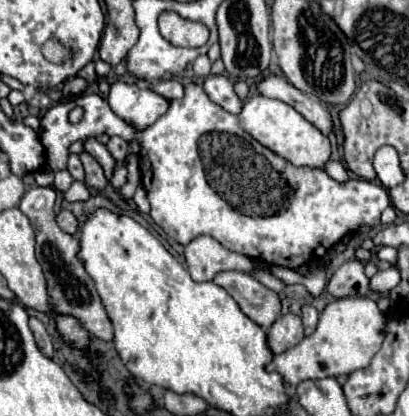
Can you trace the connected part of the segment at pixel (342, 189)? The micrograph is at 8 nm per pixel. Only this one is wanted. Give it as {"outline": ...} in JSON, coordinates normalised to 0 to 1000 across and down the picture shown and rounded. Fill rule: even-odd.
{"outline":[[[472,197],[452,202],[452,231],[443,240],[418,240],[413,264],[355,313],[335,313],[330,303],[296,288],[267,260],[262,240],[242,226],[198,226],[178,240],[125,255],[100,279],[100,308],[105,317],[95,332],[110,351],[110,380],[125,409],[164,404],[169,351],[218,327],[267,322],[296,327],[311,341],[340,341],[345,438],[369,486],[369,524],[384,543],[399,548],[408,567],[418,567],[438,587],[462,587],[477,567],[511,563],[545,596],[609,620],[633,620],[658,639],[731,644],[756,630],[785,625],[853,558],[868,558],[888,543],[927,543],[932,510],[956,490],[946,457],[927,438],[888,428],[824,438],[785,404],[726,404],[707,394],[707,385],[677,375],[672,365],[633,346],[589,303],[579,303],[579,279],[521,250],[501,216]],[[183,255],[198,255],[208,264],[193,298],[174,298],[164,284],[164,274]]]}

